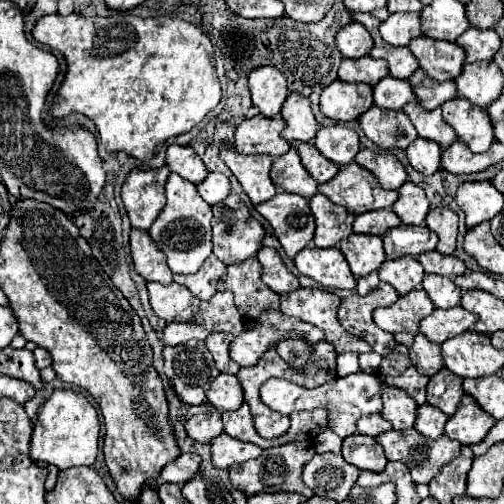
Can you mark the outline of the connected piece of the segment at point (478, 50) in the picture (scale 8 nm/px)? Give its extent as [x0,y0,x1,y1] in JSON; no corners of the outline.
[456,28,500,62]

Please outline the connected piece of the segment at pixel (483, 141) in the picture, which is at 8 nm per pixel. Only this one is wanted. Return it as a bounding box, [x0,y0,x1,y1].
[442,98,494,152]

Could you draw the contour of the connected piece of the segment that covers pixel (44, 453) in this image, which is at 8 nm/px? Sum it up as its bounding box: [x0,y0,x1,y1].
[30,390,100,470]

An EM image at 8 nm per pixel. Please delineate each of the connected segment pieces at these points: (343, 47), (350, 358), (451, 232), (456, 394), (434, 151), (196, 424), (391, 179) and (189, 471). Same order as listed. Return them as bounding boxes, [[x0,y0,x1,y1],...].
[[336,22,372,58],[338,352,360,376],[426,208,458,254],[428,368,462,416],[406,138,442,176],[186,412,222,442],[354,148,406,190],[160,454,200,484]]

